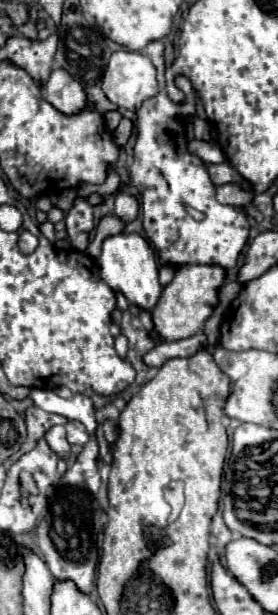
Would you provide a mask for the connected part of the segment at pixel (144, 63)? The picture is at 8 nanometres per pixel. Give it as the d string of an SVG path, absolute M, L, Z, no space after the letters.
M116 51L104 71L102 91L116 107L136 111L144 99L158 93L156 69L152 61L138 51Z

